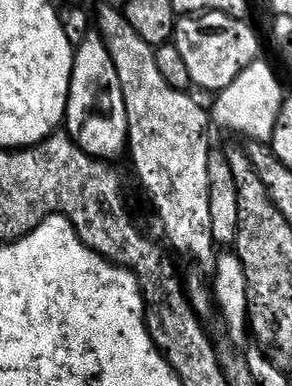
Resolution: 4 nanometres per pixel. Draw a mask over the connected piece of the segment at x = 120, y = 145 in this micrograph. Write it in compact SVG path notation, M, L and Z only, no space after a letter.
M88 33L75 46L75 63L67 97L66 133L86 154L100 160L116 160L128 153L127 113L113 56L98 33Z

